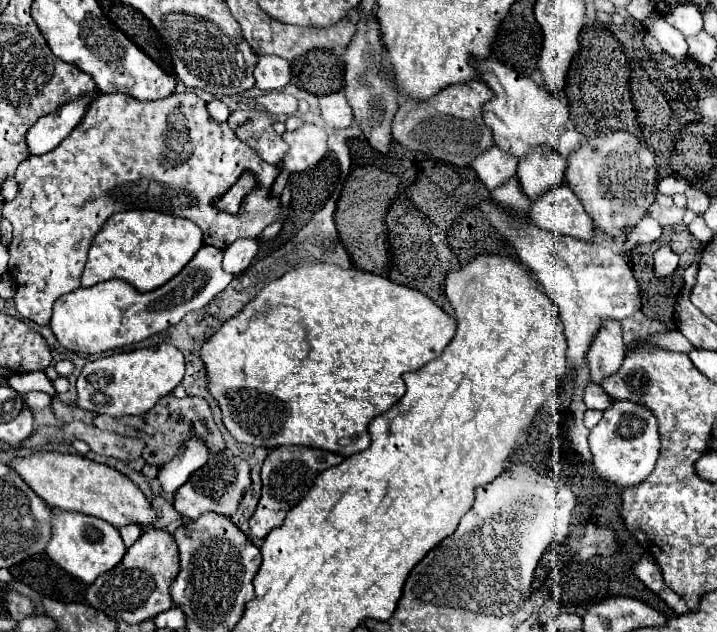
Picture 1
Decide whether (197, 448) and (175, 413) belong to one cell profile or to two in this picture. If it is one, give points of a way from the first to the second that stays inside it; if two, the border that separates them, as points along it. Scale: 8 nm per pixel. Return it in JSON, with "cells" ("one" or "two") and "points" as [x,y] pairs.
{"cells":"two","points":[[160,465],[170,462],[177,453],[177,450],[179,450],[180,445],[193,436],[203,437],[213,454]]}

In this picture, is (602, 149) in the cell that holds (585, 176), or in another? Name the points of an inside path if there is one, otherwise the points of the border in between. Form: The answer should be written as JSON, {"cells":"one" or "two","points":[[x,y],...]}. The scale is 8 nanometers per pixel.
{"cells":"one","points":[[597,163]]}

